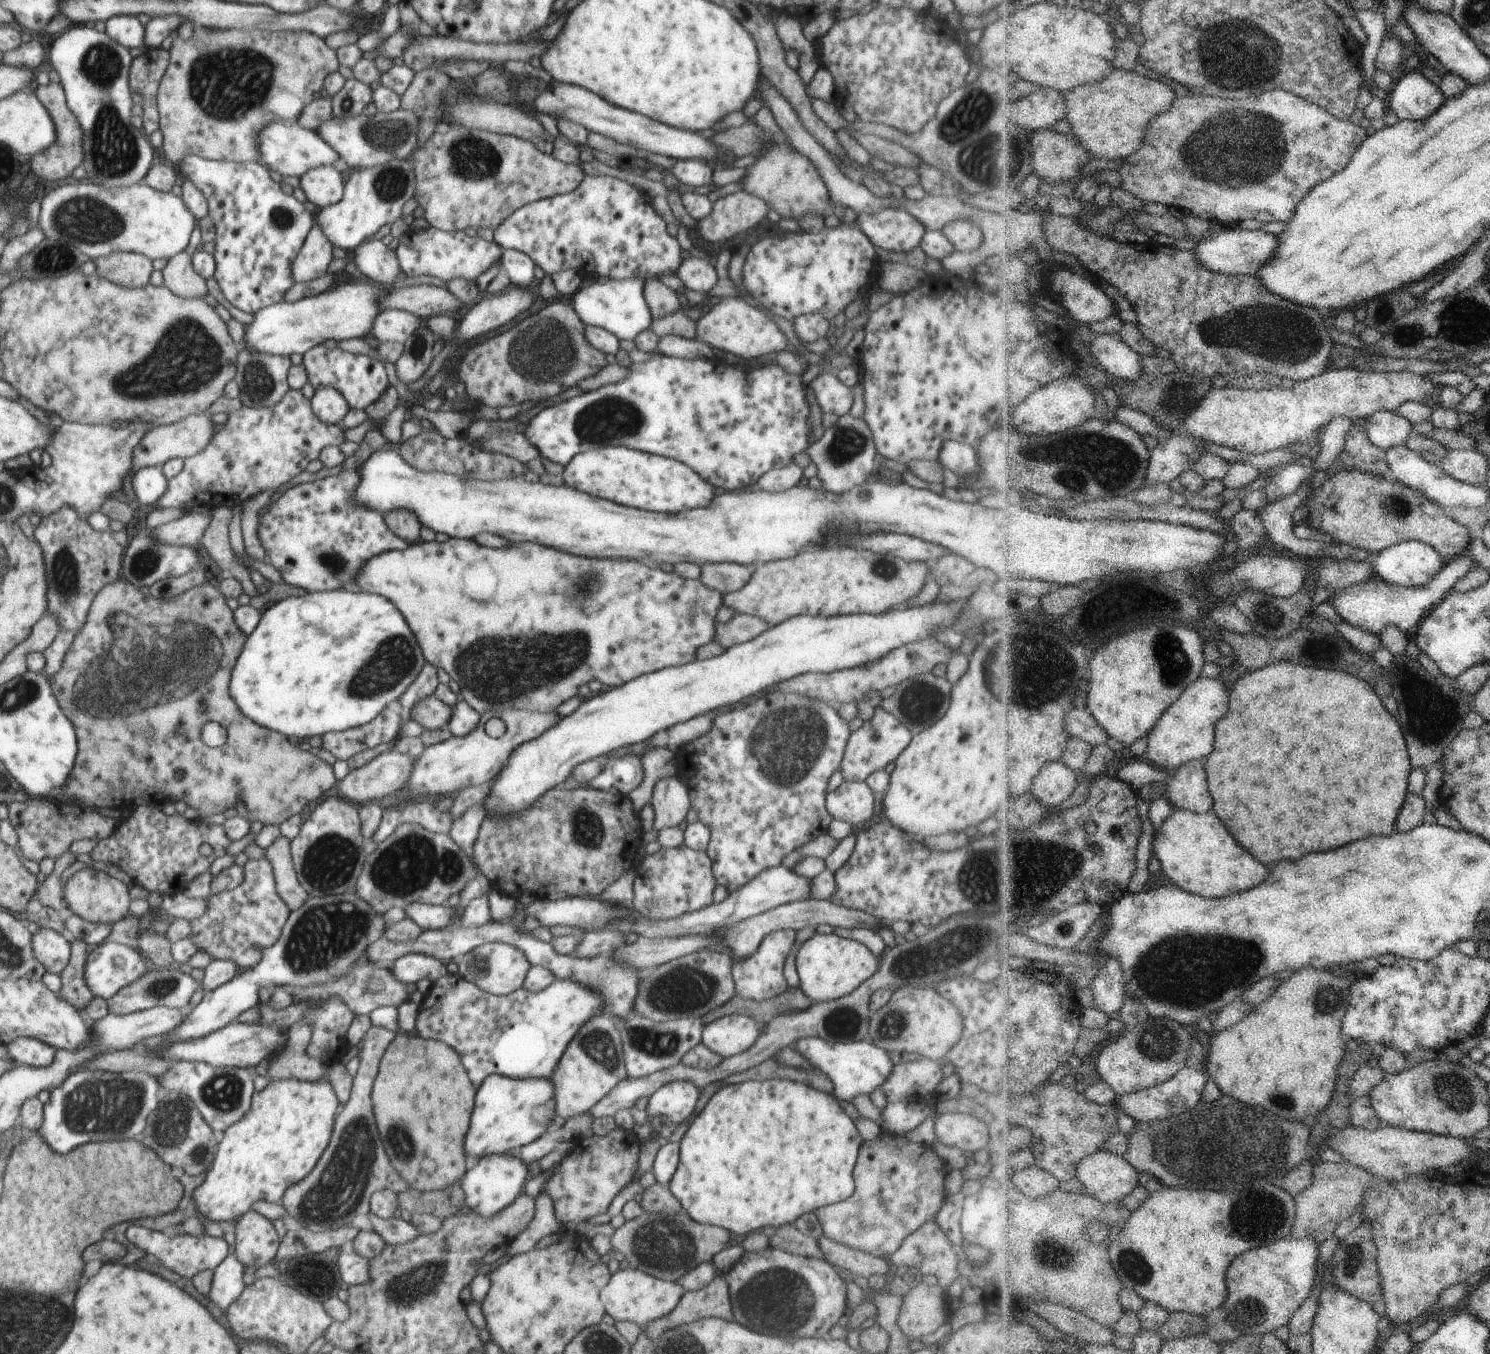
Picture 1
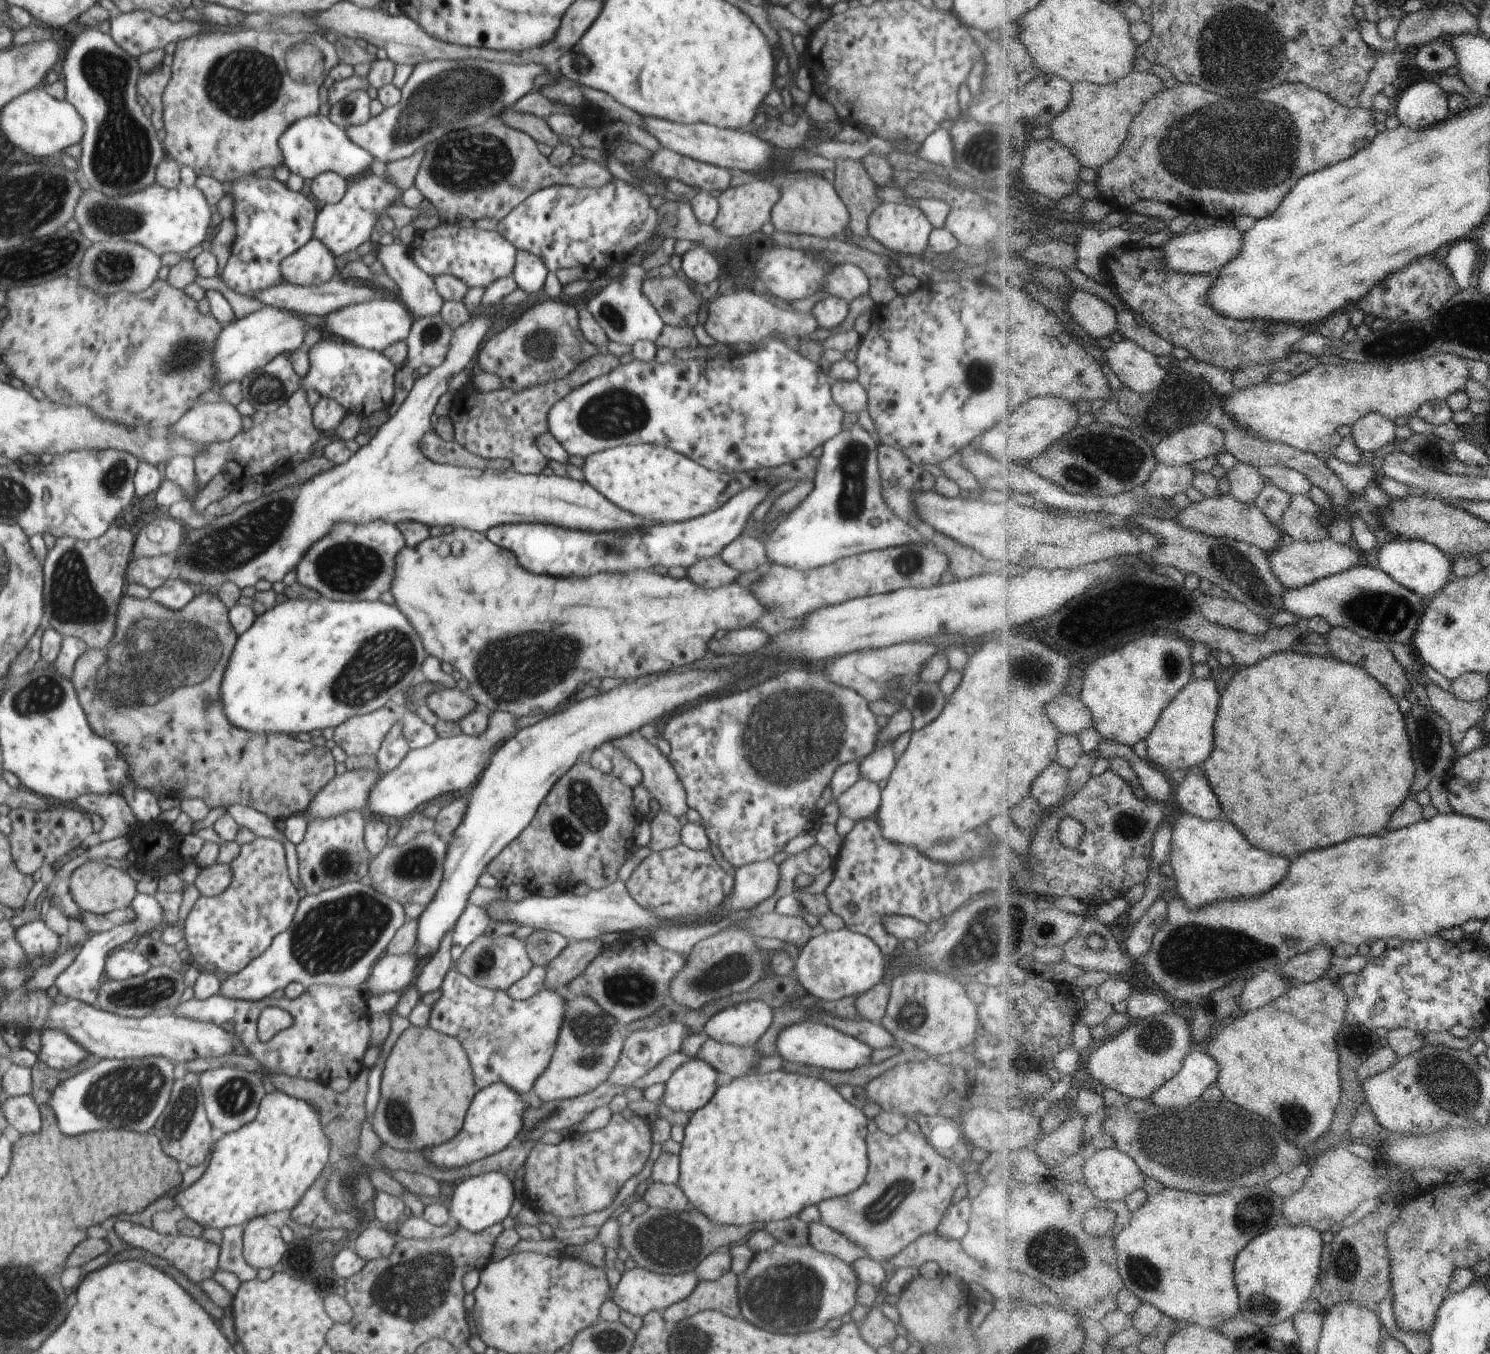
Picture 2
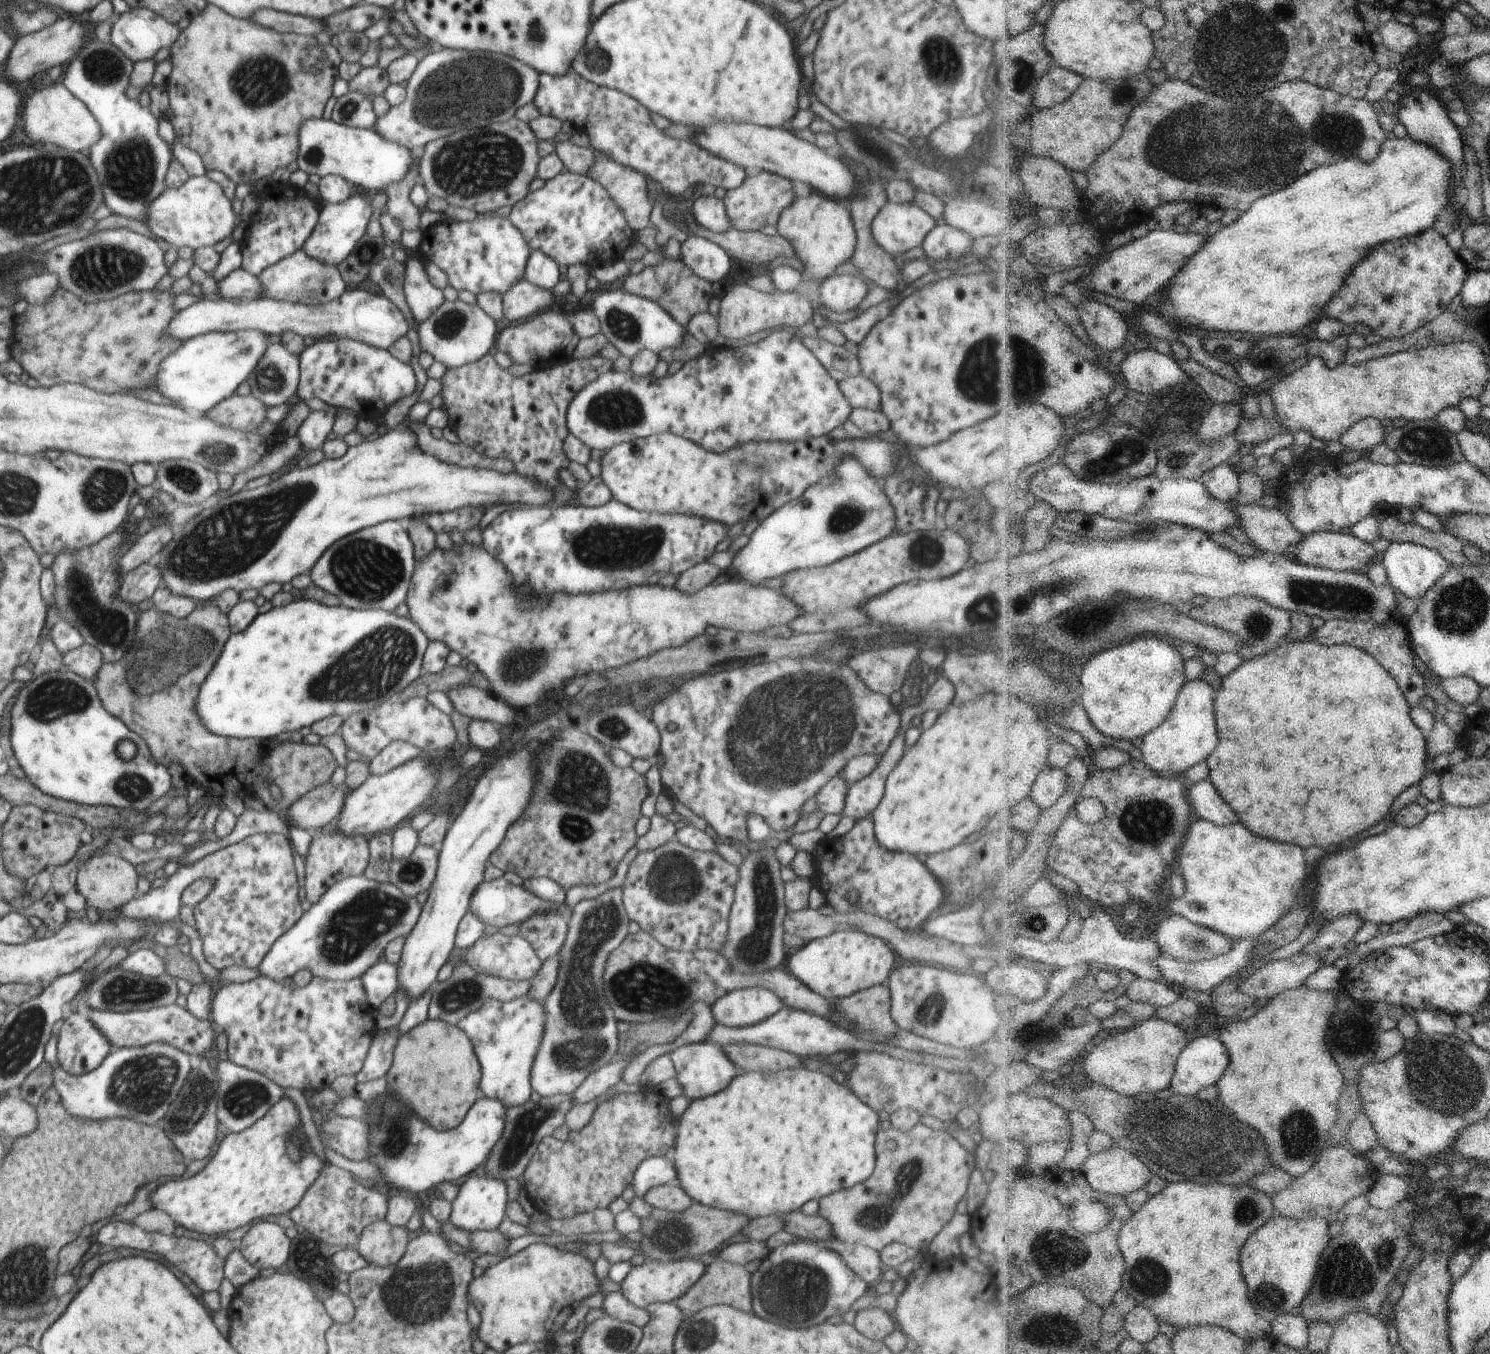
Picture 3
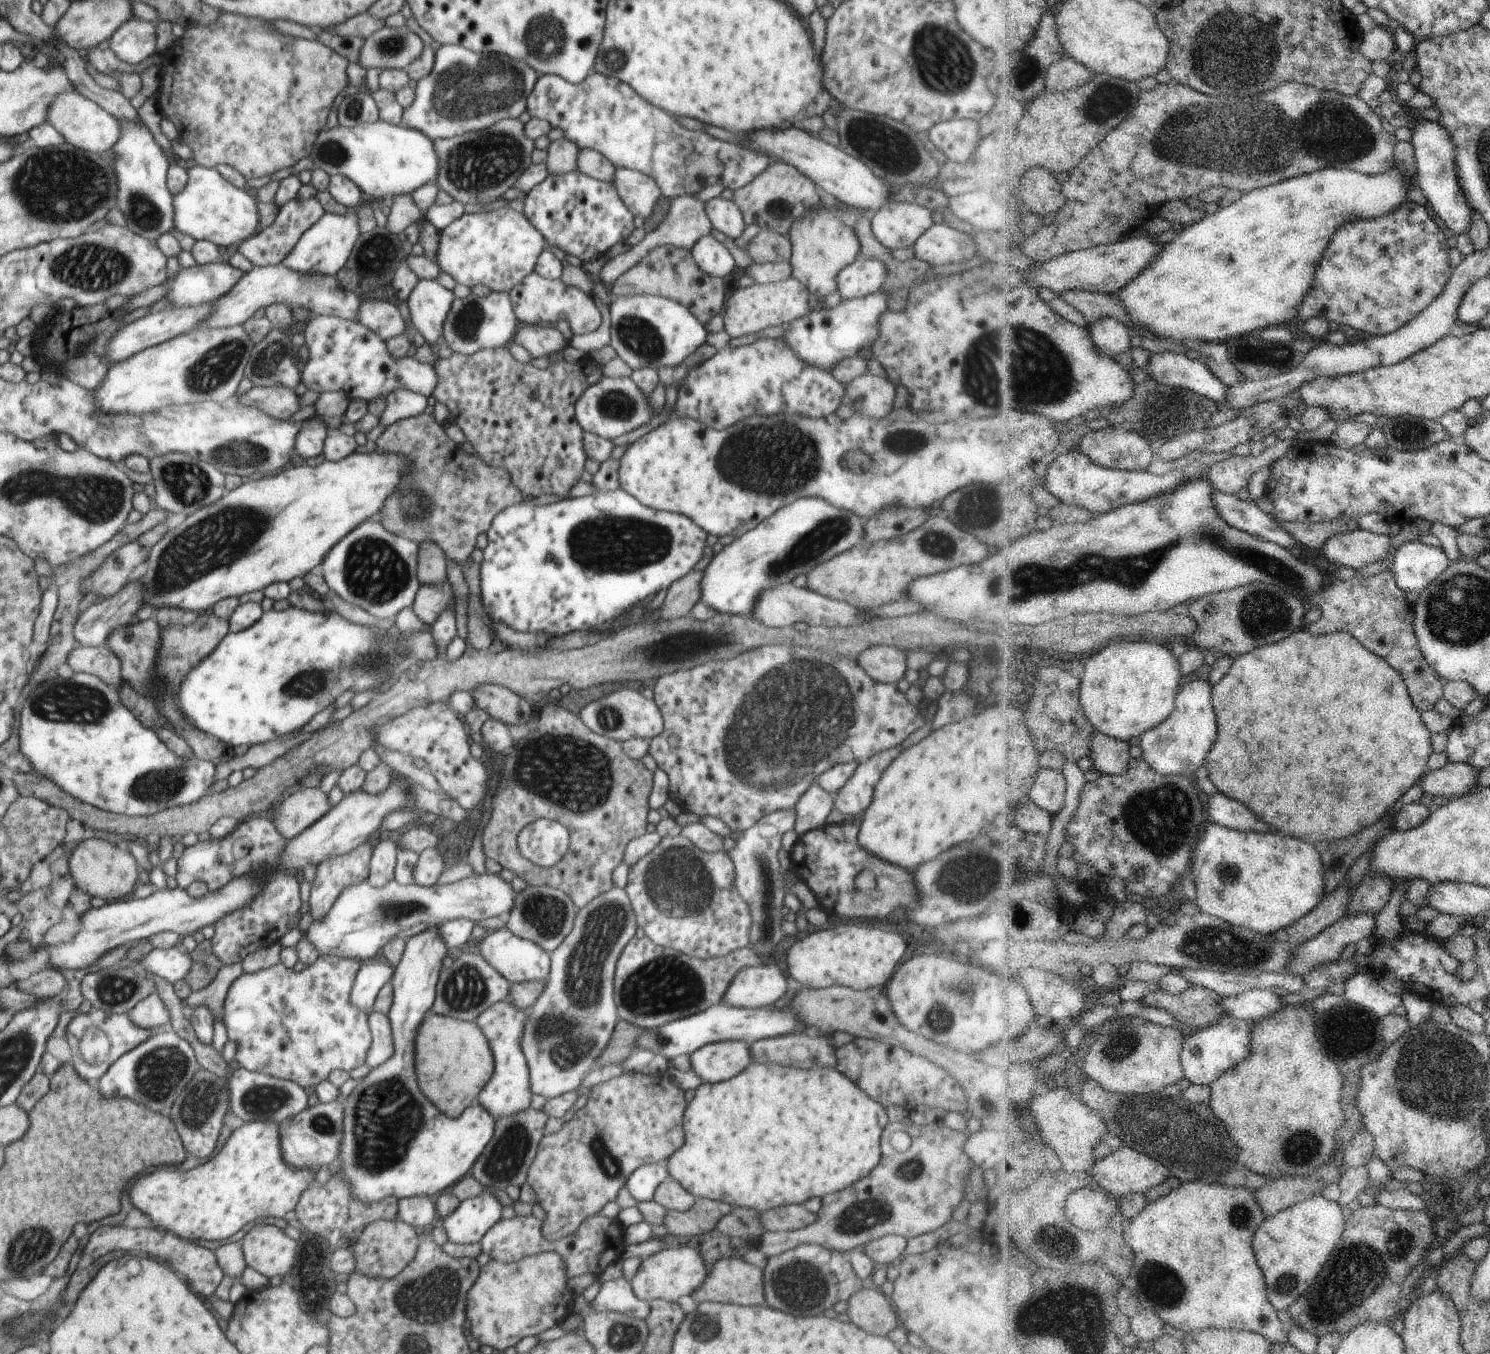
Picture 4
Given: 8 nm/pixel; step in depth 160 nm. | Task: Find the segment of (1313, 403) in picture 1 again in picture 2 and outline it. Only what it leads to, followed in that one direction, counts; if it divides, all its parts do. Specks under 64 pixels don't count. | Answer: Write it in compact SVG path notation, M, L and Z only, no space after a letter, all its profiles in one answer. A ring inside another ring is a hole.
M1438 355L1413 363L1389 365L1376 363L1358 363L1351 361L1345 366L1318 365L1314 370L1291 379L1286 384L1262 383L1241 391L1233 390L1225 402L1226 412L1250 431L1261 435L1265 441L1284 443L1307 453L1322 457L1338 450L1344 438L1340 436L1342 426L1355 426L1366 415L1381 412L1396 420L1402 416L1413 416L1427 403L1446 400L1456 391L1466 390L1470 378L1470 362L1458 355Z

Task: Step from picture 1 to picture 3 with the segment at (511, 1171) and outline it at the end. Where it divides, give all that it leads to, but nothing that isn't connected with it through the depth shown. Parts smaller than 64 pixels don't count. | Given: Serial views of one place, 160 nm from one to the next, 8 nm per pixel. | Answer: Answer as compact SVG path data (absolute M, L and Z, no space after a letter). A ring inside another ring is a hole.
M486 1172L468 1176L459 1186L456 1198L451 1202L450 1222L462 1231L496 1231L506 1212L506 1183L492 1178Z

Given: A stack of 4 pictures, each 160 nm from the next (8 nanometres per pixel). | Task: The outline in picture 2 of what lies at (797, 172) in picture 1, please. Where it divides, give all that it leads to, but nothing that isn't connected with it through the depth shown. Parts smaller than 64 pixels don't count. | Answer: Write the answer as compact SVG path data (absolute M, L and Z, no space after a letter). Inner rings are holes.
M816 172L805 173L806 176L799 181L779 188L780 198L771 210L771 222L775 230L792 234L813 234L822 238L842 234L844 226L849 226L849 212L835 191L834 183Z

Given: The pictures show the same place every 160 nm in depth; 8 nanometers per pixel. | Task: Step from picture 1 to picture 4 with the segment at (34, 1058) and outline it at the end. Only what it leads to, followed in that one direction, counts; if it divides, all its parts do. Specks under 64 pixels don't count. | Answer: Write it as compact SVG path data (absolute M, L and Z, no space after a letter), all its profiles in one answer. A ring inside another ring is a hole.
M92 1008L87 1014L79 1013L68 1023L65 1032L72 1051L71 1065L84 1080L98 1080L115 1060L149 1039L153 1032L138 1028L128 1013L107 1013L101 1008Z

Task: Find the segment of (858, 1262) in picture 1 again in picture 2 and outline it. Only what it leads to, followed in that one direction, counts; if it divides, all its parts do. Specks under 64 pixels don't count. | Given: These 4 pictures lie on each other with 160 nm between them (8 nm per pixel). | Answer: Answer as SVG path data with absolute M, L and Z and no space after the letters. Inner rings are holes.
M822 1222L809 1224L809 1244L817 1251L838 1257L850 1266L858 1259L868 1257L861 1246Z

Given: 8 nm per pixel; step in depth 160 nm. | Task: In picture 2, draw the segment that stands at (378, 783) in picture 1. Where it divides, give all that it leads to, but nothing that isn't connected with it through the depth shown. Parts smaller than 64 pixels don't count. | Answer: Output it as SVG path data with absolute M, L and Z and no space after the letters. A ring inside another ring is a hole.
M377 768L347 770L336 775L316 793L304 813L308 819L327 819L348 811L365 812L369 794L382 776Z

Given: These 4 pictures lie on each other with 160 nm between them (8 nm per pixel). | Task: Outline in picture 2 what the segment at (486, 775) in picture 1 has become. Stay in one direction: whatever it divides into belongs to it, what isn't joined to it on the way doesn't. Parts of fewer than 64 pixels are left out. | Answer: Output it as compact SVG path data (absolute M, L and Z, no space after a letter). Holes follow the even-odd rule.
M494 710L481 735L460 733L451 737L440 737L428 746L410 750L394 770L382 776L373 786L369 794L369 806L364 814L368 817L402 818L414 812L420 804L440 794L468 793L484 774L491 756L518 732L516 721L517 718L510 712Z

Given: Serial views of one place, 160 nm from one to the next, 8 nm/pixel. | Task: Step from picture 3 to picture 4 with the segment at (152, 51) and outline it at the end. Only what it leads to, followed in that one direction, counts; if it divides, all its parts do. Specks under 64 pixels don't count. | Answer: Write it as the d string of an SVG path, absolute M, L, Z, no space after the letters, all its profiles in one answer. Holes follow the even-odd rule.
M132 17L112 33L110 48L121 61L140 64L156 52L156 41L156 24Z

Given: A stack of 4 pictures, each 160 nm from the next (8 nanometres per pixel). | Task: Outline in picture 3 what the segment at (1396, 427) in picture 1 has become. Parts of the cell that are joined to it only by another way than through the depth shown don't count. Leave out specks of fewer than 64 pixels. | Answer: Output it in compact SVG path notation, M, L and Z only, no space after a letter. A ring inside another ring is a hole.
M1367 417L1347 432L1340 441L1349 450L1370 451L1374 446L1385 442L1387 433L1380 419Z

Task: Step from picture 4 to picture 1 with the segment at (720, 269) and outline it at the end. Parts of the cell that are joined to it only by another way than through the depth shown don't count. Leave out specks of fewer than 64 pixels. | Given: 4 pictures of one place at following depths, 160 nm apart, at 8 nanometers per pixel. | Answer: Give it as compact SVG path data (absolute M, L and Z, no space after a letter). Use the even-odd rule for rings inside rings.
M683 258L683 263L676 272L684 287L697 297L707 294L716 286L718 275L714 265L709 264L704 258Z

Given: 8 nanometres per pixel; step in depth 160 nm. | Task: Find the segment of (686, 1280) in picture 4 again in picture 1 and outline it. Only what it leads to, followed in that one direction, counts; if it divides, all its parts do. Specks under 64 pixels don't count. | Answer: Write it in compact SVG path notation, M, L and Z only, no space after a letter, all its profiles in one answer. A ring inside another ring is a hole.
M629 1266L614 1273L610 1280L600 1289L600 1302L606 1313L619 1322L629 1322L644 1328L653 1320L672 1312L685 1290L676 1282L663 1281L655 1276Z

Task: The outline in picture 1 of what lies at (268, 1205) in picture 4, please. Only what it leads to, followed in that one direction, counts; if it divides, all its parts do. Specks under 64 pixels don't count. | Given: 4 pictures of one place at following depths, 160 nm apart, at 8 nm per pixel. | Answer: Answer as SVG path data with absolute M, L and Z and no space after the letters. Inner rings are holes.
M326 1076L314 1082L297 1078L270 1080L263 1090L256 1091L248 1112L222 1133L212 1168L206 1173L204 1182L193 1192L193 1201L200 1215L216 1222L238 1222L259 1200L280 1203L284 1191L304 1180L329 1146L338 1103L333 1086Z

